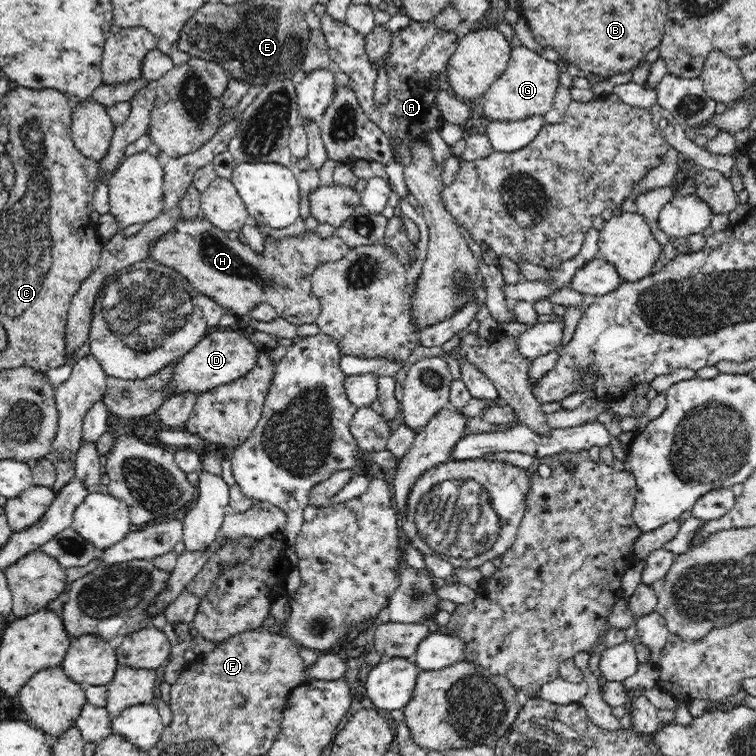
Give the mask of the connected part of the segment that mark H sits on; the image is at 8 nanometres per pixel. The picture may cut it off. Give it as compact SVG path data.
M200 217L195 220L181 220L175 228L160 240L156 240L150 248L150 259L165 264L167 267L177 270L184 278L187 278L197 291L212 297L218 304L227 308L228 312L244 317L254 310L258 304L269 304L278 312L284 320L304 326L314 324L320 312L318 297L311 287L311 276L314 269L322 261L340 260L351 248L337 234L332 236L320 236L317 230L307 230L298 236L282 236L273 240L267 236L263 242L262 250L254 250L250 245L240 240L230 240L226 233L214 227L209 221Z

